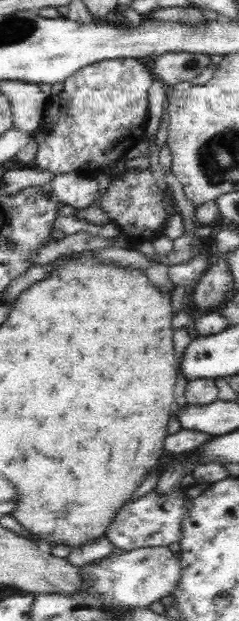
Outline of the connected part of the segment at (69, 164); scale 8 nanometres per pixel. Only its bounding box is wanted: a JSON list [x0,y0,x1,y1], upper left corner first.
[32,58,153,176]

